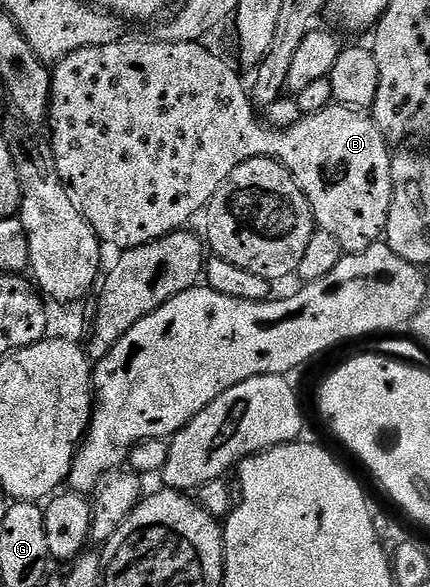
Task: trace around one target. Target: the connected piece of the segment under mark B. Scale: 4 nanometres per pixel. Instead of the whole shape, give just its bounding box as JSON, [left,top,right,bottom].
[48,38,394,253]

